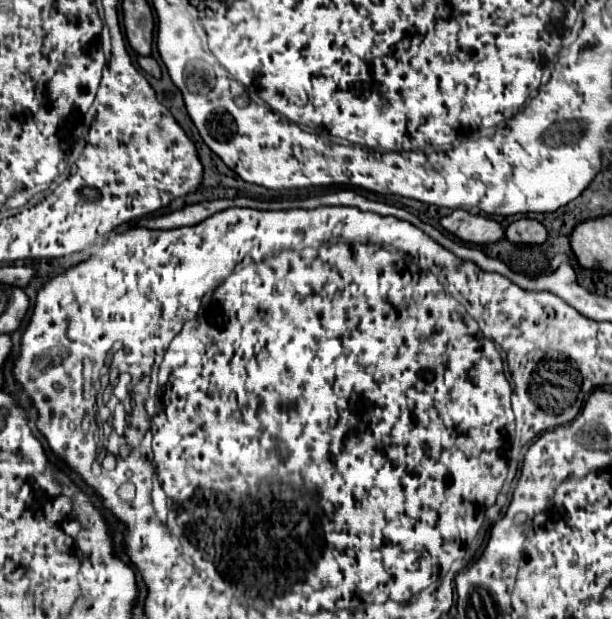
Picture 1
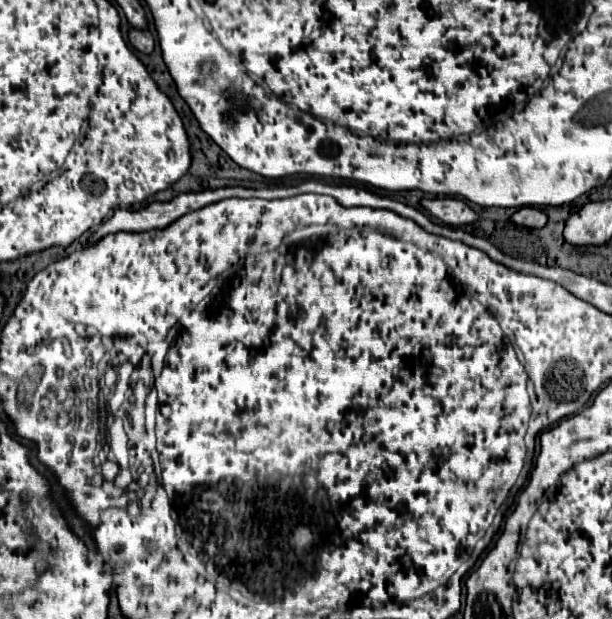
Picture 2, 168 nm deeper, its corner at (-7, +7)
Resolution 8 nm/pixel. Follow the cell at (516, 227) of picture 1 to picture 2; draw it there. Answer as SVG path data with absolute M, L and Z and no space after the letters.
M520 208L514 216L512 216L514 224L518 226L526 226L526 228L544 228L548 218L544 212L540 212L538 208Z

